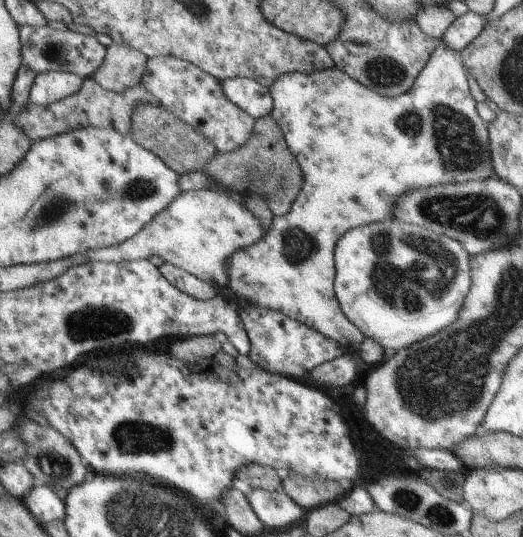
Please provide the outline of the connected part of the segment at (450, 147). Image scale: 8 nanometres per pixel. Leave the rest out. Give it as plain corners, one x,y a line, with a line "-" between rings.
437,42
433,55
429,57
423,69
415,76
414,83
406,92
398,96
381,97
381,95
365,89
363,85
359,85
358,81
335,66
309,73
282,73
272,81
269,85
269,92
273,98
273,111
269,115
277,122
278,128
283,132
283,137
286,137
287,147
292,151
292,156
302,171
302,185
298,195
294,197
293,203
290,204
289,211
272,218
269,229
263,233
259,242
252,243
243,250
230,253
226,276
227,291
232,296
232,300
282,313
295,321
302,322
303,325
310,326
312,330
323,334
323,337
330,338
342,349
351,349
355,343
363,338
358,328
347,321
343,315
334,294
334,249
337,247
338,239
354,227
392,219
395,197
399,194
413,191
415,188
445,185
447,182
459,183
495,177
490,166
489,129
485,129
485,123
479,119
479,115
475,111
475,101
471,97
465,69
453,57
453,52

